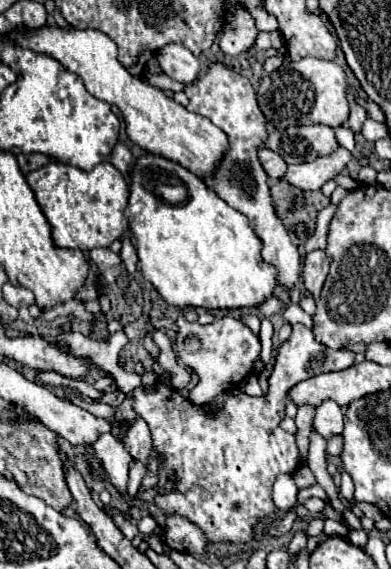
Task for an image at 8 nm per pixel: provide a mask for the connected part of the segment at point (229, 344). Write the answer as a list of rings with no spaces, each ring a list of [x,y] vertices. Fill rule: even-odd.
[[[225,315],[223,319],[217,319],[217,321],[211,323],[211,325],[199,325],[197,321],[191,323],[191,321],[187,321],[185,317],[179,317],[175,323],[177,323],[177,355],[179,355],[179,359],[181,359],[189,369],[193,369],[193,371],[199,375],[199,383],[197,383],[195,389],[191,391],[191,403],[195,403],[195,405],[211,403],[211,399],[213,399],[215,395],[237,387],[237,385],[251,373],[253,363],[259,359],[259,353],[261,353],[261,341],[259,341],[259,337],[257,337],[243,321],[239,321],[239,319],[235,319],[235,317]],[[191,336],[195,336],[201,343],[201,347],[195,352],[190,351],[185,344],[186,339]]]

